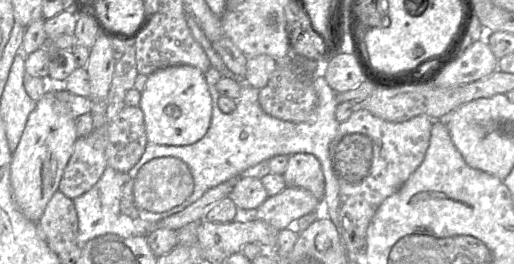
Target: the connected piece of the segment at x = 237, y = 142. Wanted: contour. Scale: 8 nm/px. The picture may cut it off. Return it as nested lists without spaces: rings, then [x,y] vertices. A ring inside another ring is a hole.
[[[214,67],[205,72],[205,79],[212,98],[212,117],[209,129],[202,139],[191,145],[160,145],[148,142],[145,151],[138,163],[127,172],[119,172],[107,167],[98,182],[87,192],[75,198],[74,206],[78,215],[79,247],[89,240],[105,234],[116,234],[121,237],[147,236],[154,231],[155,224],[163,218],[181,212],[186,207],[200,199],[212,187],[219,185],[236,176],[258,176],[266,170],[266,163],[277,155],[292,155],[295,153],[313,154],[321,163],[325,177],[325,194],[321,201],[322,213],[328,217],[340,234],[339,219],[339,185],[334,176],[329,155],[329,144],[336,136],[339,122],[335,117],[337,107],[336,92],[329,86],[321,72],[313,77],[313,86],[317,93],[317,107],[304,122],[294,123],[272,117],[264,112],[258,100],[259,90],[245,81],[240,82],[240,96],[233,99],[236,108],[232,113],[223,113],[218,100],[220,94],[216,84],[222,77],[236,78],[230,71],[222,74]]]

